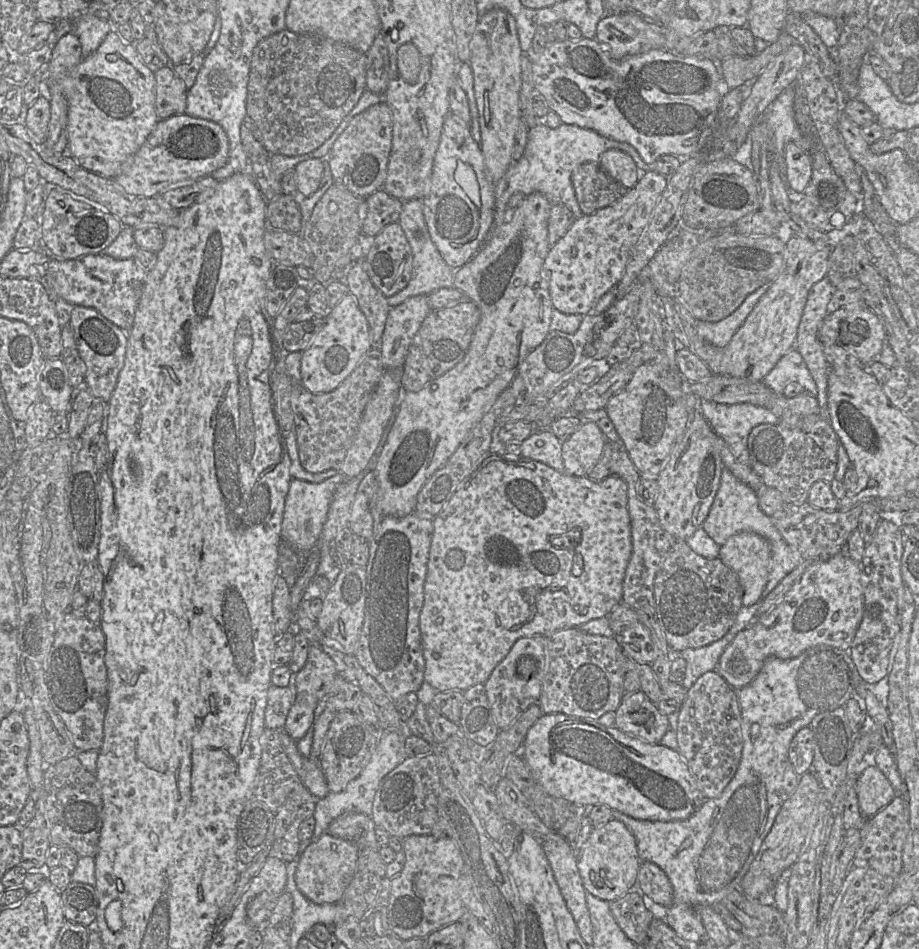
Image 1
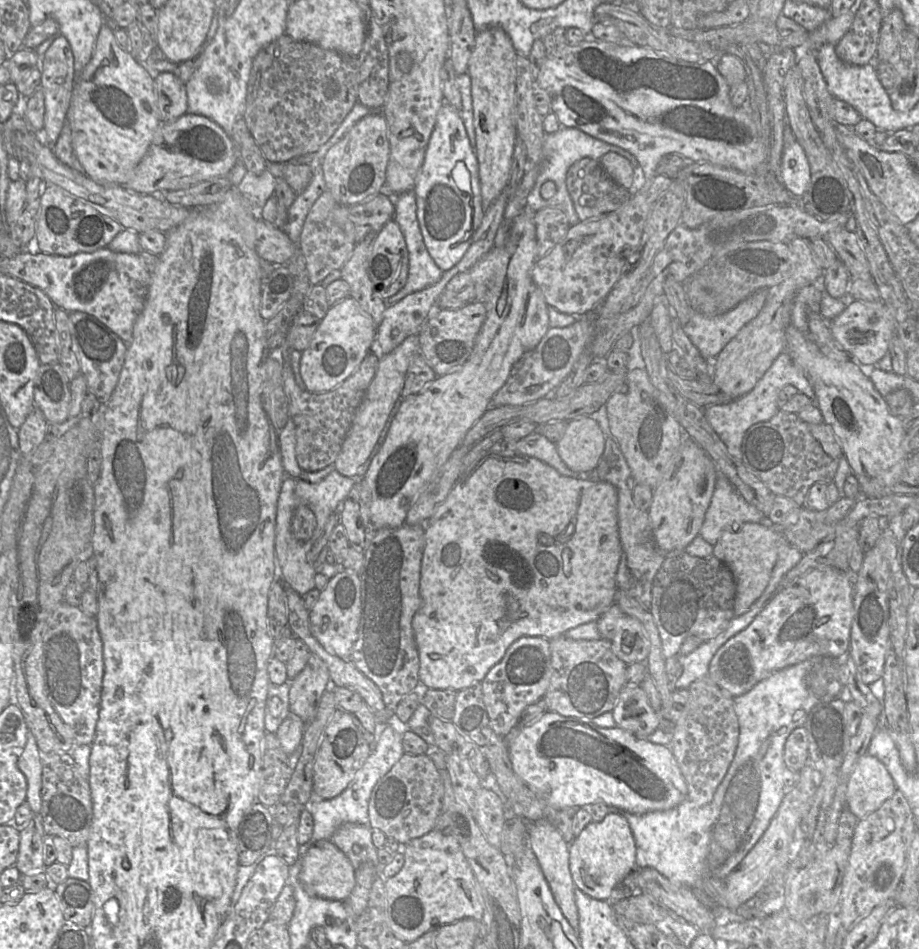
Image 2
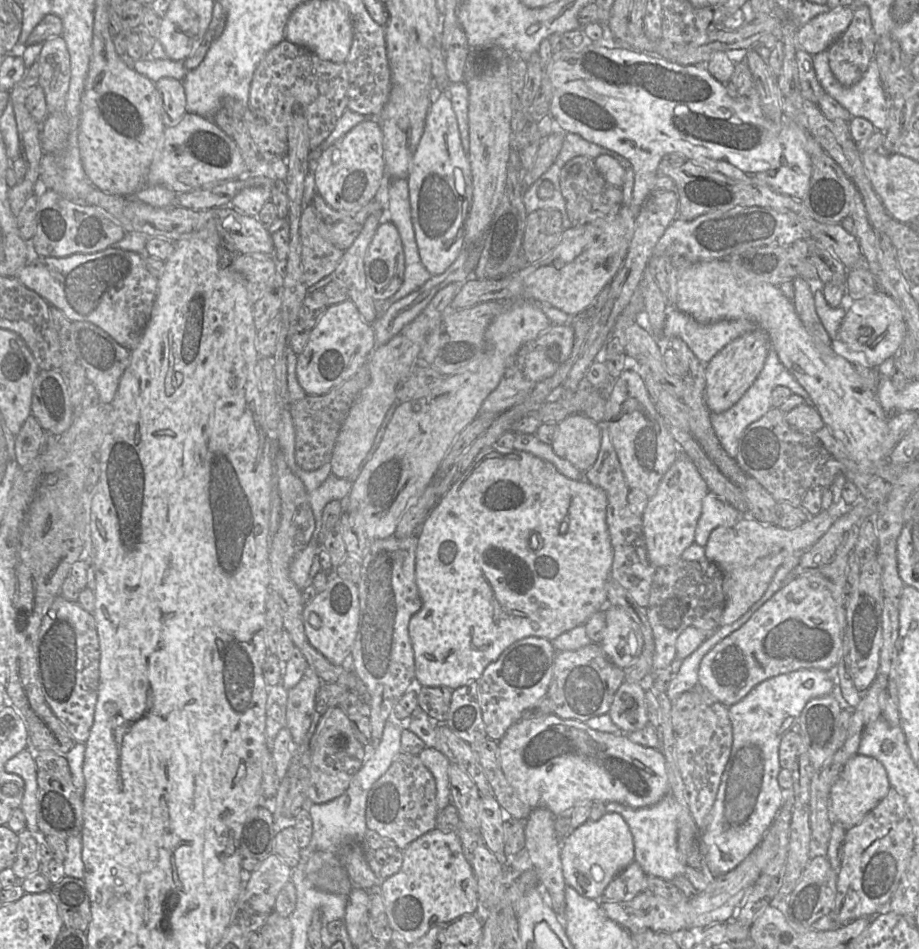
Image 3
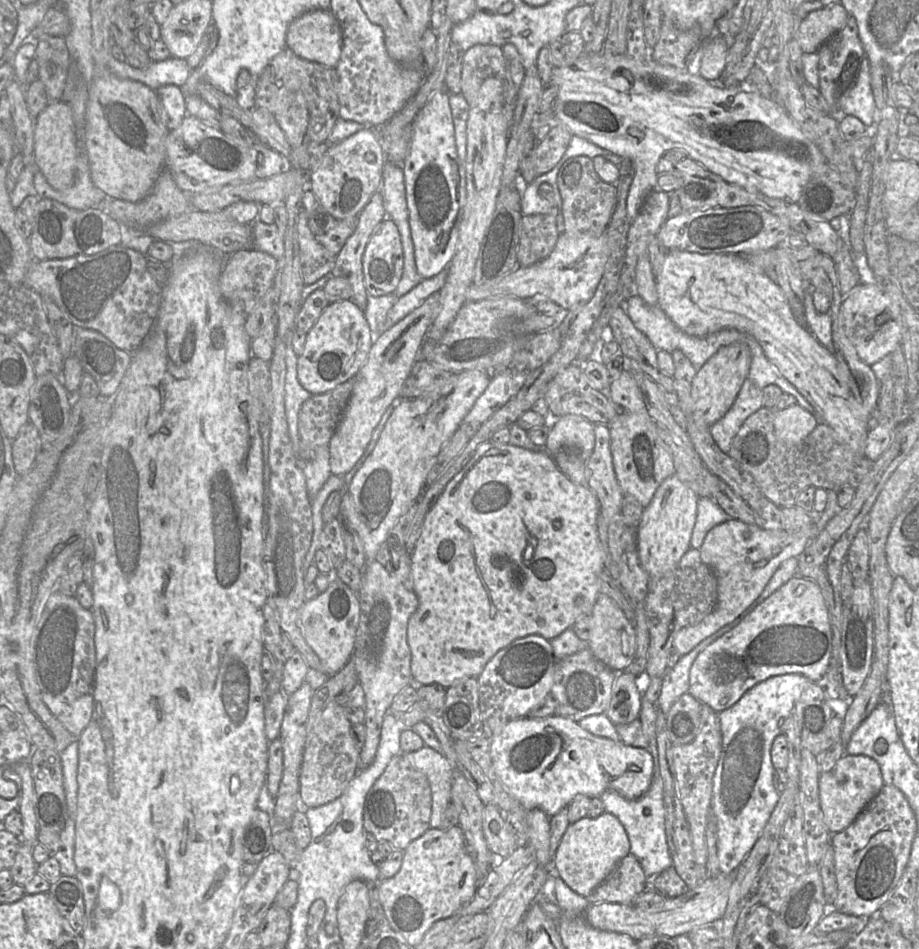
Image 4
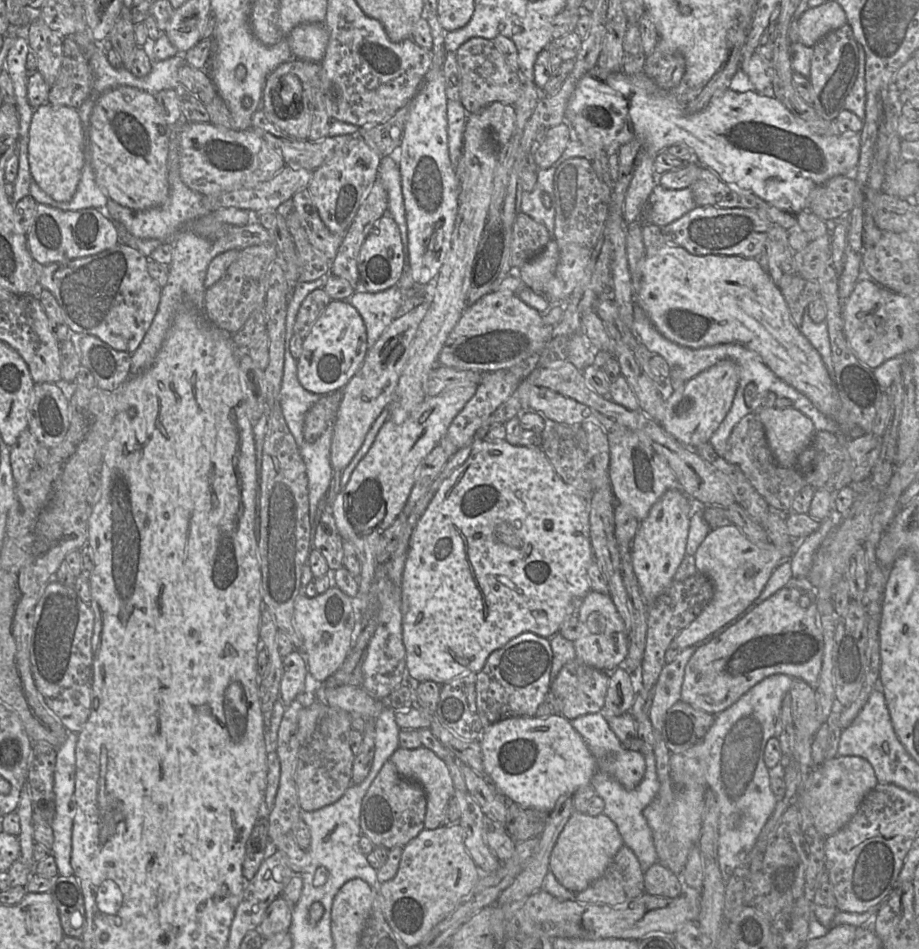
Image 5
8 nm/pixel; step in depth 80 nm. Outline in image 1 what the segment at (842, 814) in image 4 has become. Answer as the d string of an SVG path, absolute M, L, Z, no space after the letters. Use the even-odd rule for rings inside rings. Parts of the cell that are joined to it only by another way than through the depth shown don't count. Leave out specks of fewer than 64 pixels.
M869 765L861 772L855 780L855 789L864 817L875 815L897 795L897 791L876 765Z

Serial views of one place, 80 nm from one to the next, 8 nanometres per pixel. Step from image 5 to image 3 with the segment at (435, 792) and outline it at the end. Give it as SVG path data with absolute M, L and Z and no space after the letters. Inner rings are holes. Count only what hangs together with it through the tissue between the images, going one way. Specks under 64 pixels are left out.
M434 748L423 749L418 757L435 779L437 808L438 811L442 811L451 803L450 782L448 776L450 762L443 753Z

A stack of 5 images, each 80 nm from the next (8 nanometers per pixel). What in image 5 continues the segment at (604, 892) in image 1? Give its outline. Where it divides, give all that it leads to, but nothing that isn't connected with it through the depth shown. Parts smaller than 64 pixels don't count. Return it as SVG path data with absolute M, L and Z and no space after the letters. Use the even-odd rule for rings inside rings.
M574 812L551 852L549 869L563 887L579 893L604 874L623 845L624 840L616 824L604 813L591 816Z

